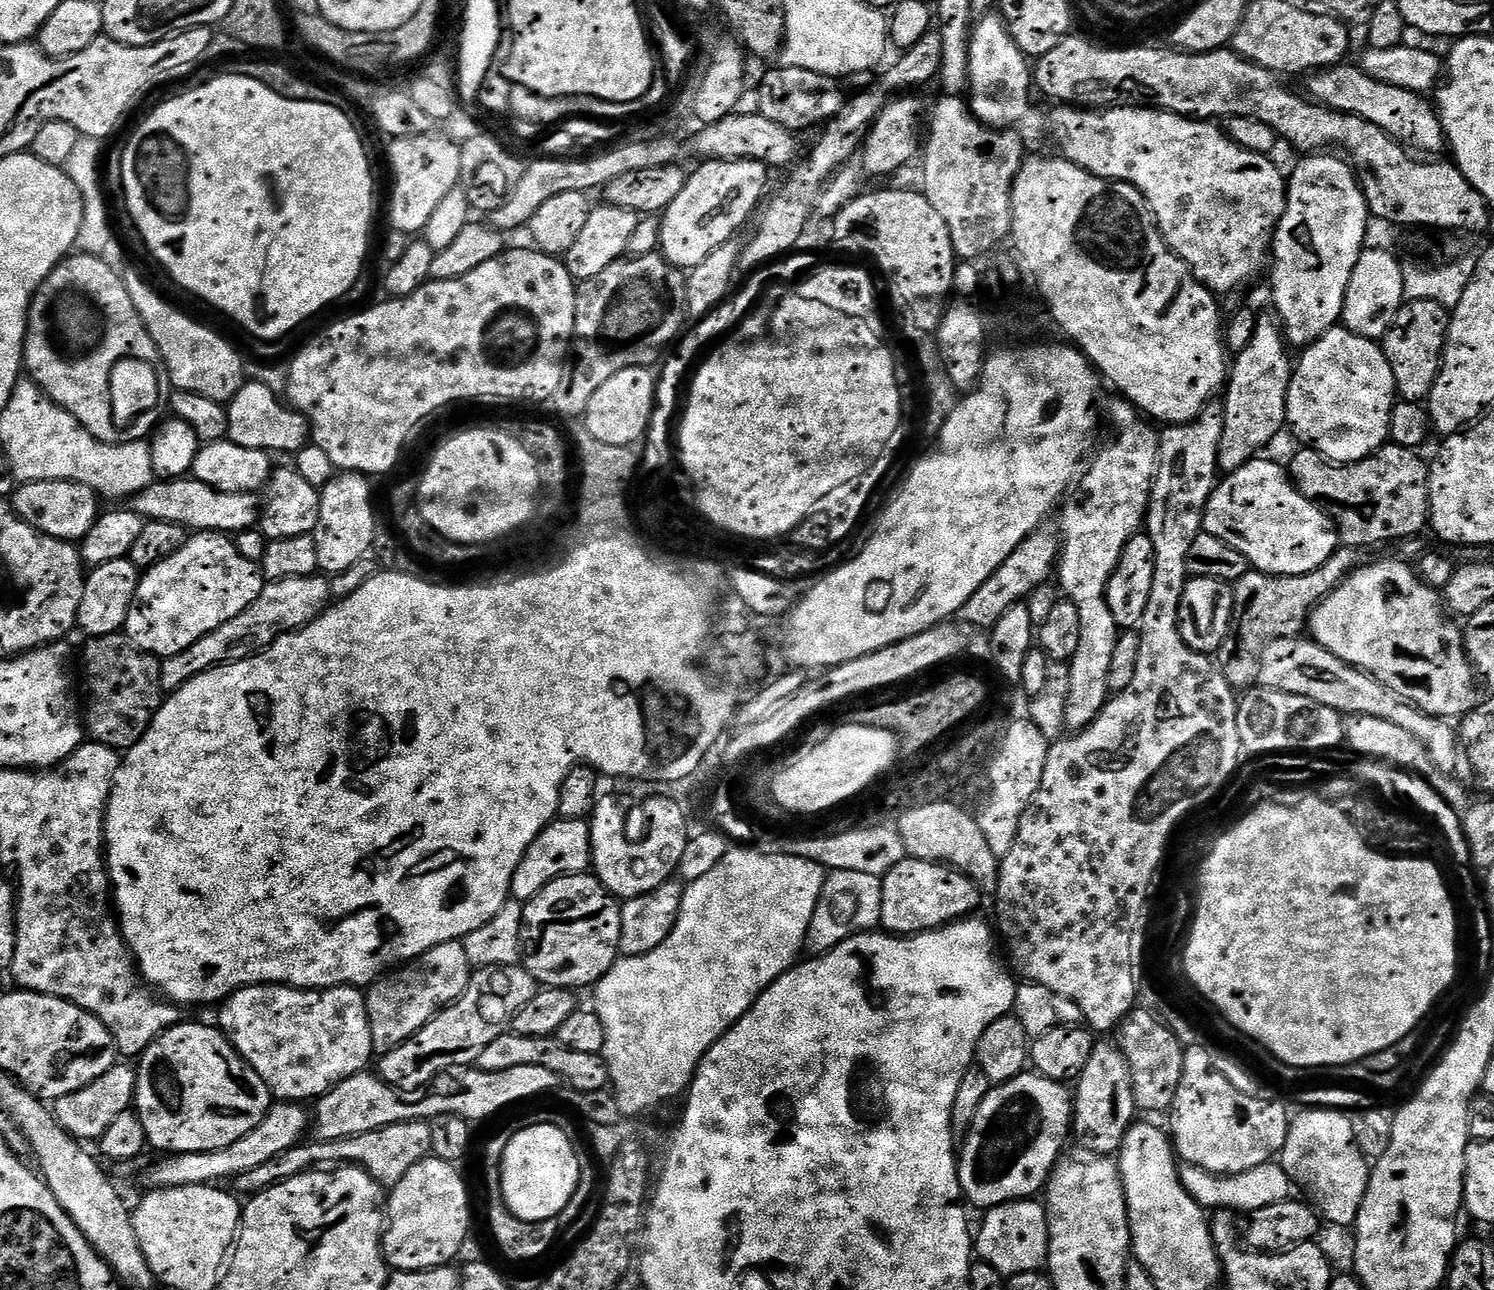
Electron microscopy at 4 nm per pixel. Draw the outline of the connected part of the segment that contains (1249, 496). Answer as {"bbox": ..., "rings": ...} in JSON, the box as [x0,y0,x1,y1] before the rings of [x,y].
{"bbox":[1203,458,1340,576],"rings":[[[1253,458],[1217,483],[1204,511],[1203,531],[1222,538],[1248,559],[1255,571],[1297,576],[1318,570],[1336,553],[1340,533],[1323,508],[1303,496],[1283,463]]]}

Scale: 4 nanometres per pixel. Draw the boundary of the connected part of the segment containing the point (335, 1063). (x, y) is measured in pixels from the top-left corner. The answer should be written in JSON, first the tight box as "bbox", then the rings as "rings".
{"bbox":[218,984,373,1102],"rings":[[[251,984],[239,988],[219,1005],[218,1027],[246,1063],[266,1082],[280,1102],[315,1102],[332,1087],[373,1063],[370,1018],[359,987],[343,984],[337,988],[292,988],[288,984]]]}

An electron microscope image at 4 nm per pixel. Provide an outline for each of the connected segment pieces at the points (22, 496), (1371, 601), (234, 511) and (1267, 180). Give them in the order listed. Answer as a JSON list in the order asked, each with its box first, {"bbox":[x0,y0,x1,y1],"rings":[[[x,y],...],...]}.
[{"bbox":[10,480,102,542],"rings":[[[69,480],[21,483],[12,493],[10,503],[12,509],[30,526],[34,526],[40,532],[45,532],[48,536],[69,542],[79,542],[86,534],[90,534],[90,526],[94,526],[94,522],[100,517],[102,511],[102,500],[97,496],[96,491],[82,482],[70,482]]]},{"bbox":[1307,559,1478,718],"rings":[[[1399,559],[1361,563],[1327,598],[1316,605],[1308,618],[1307,631],[1311,639],[1330,650],[1330,654],[1370,673],[1375,680],[1382,682],[1382,686],[1394,690],[1394,694],[1409,700],[1418,710],[1441,718],[1463,718],[1478,703],[1478,677],[1468,661],[1461,625],[1456,625],[1457,621],[1450,618],[1441,593],[1420,579],[1417,569],[1413,565],[1411,568],[1407,559]]]},{"bbox":[131,478,262,534],"rings":[[[160,478],[131,497],[131,507],[145,521],[174,522],[196,532],[235,534],[260,523],[262,496],[260,492],[223,492],[195,478]]]},{"bbox":[1048,106,1288,294],"rings":[[[1056,106],[1048,116],[1048,128],[1056,139],[1059,151],[1065,160],[1072,160],[1080,168],[1085,168],[1090,174],[1101,176],[1103,180],[1120,180],[1124,184],[1134,186],[1146,198],[1156,216],[1156,224],[1168,249],[1175,255],[1180,256],[1186,262],[1186,266],[1194,274],[1194,278],[1205,284],[1213,294],[1220,292],[1232,292],[1243,284],[1248,284],[1260,271],[1267,269],[1270,264],[1272,251],[1272,238],[1276,234],[1276,227],[1280,225],[1282,214],[1286,211],[1288,201],[1288,186],[1285,173],[1280,173],[1280,168],[1275,164],[1275,159],[1254,154],[1242,150],[1237,144],[1232,143],[1227,131],[1223,127],[1215,128],[1212,122],[1205,122],[1199,118],[1179,116],[1176,112],[1161,112],[1159,108],[1146,108],[1143,106],[1109,106],[1099,110],[1085,110],[1080,106]]]}]

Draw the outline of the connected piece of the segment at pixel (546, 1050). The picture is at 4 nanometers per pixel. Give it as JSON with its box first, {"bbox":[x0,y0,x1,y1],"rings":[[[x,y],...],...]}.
{"bbox":[478,1030,609,1092],"rings":[[[509,1030],[504,1032],[486,1050],[482,1050],[478,1061],[483,1072],[501,1072],[514,1066],[546,1066],[556,1075],[557,1081],[569,1084],[572,1092],[593,1092],[609,1087],[608,1064],[601,1054],[581,1054],[562,1046],[562,1042],[550,1036],[518,1036]]]}

